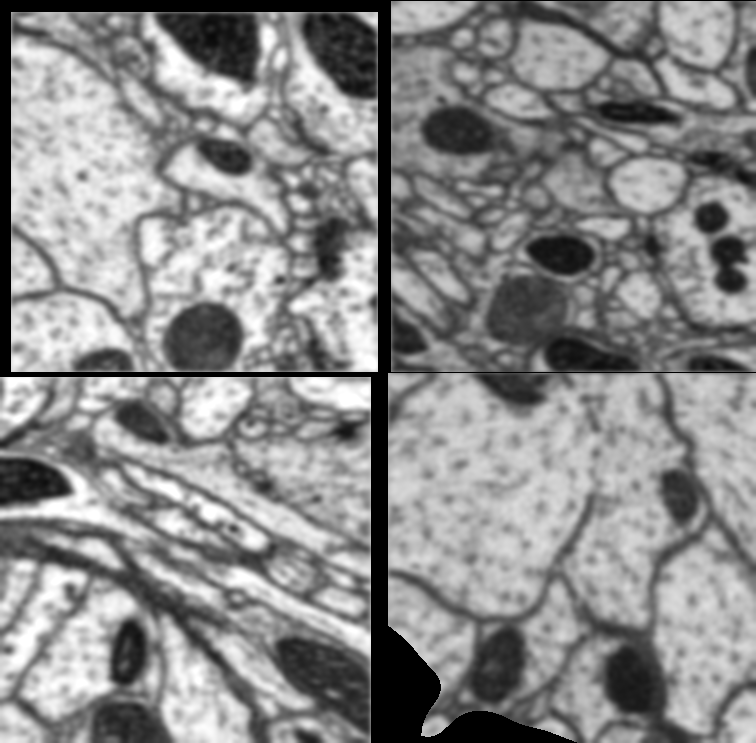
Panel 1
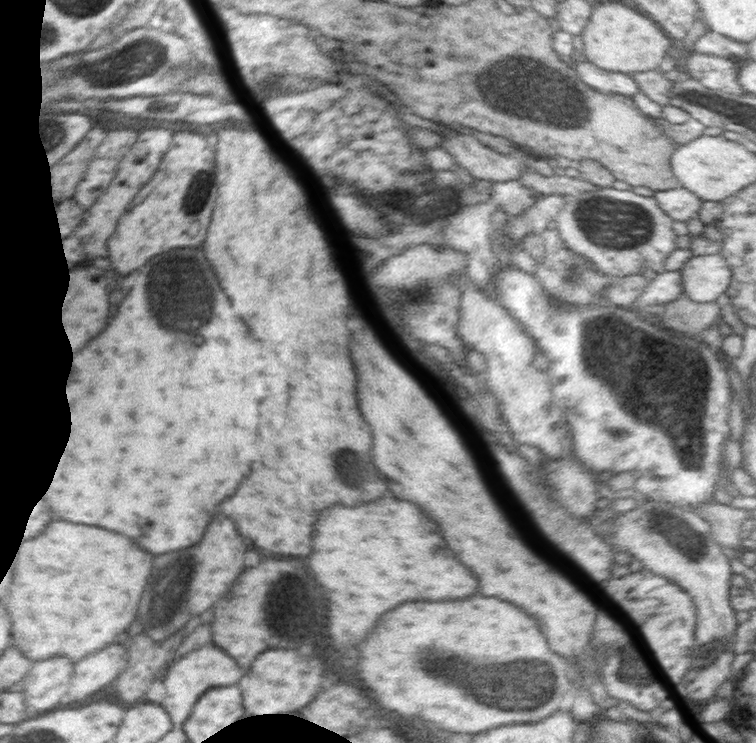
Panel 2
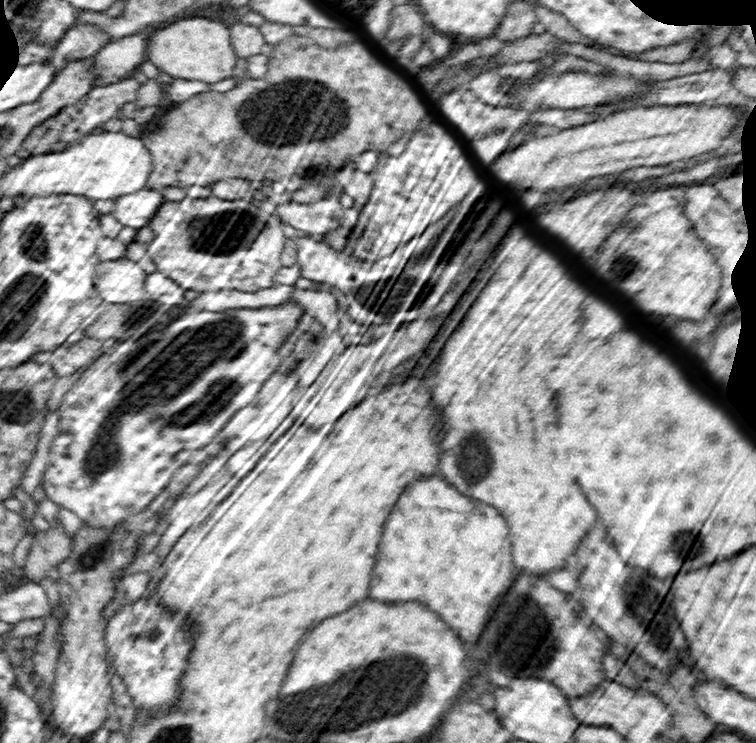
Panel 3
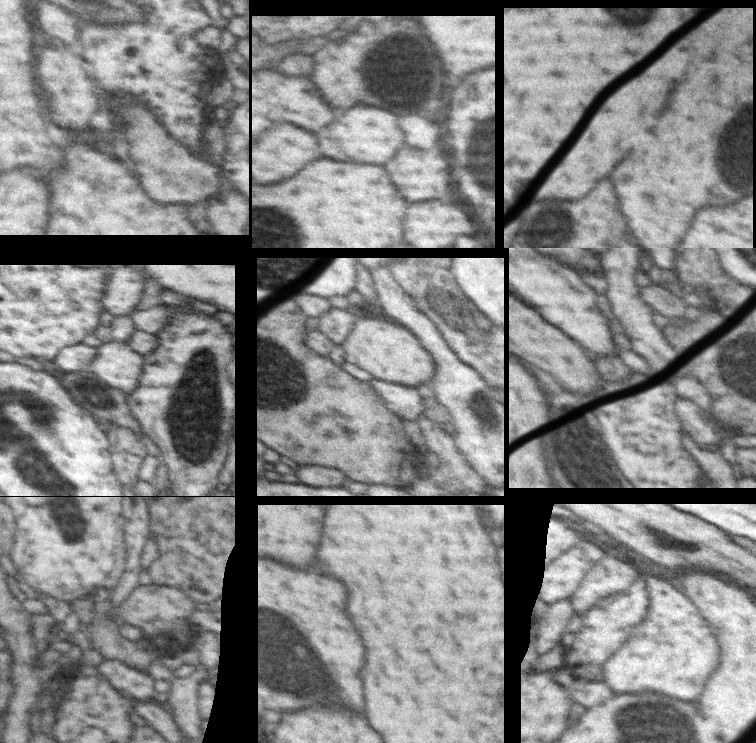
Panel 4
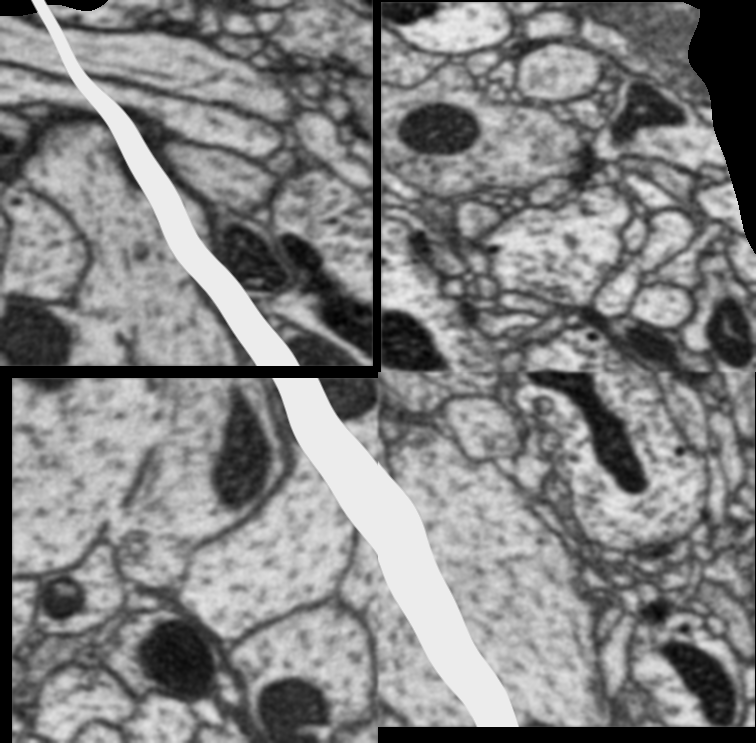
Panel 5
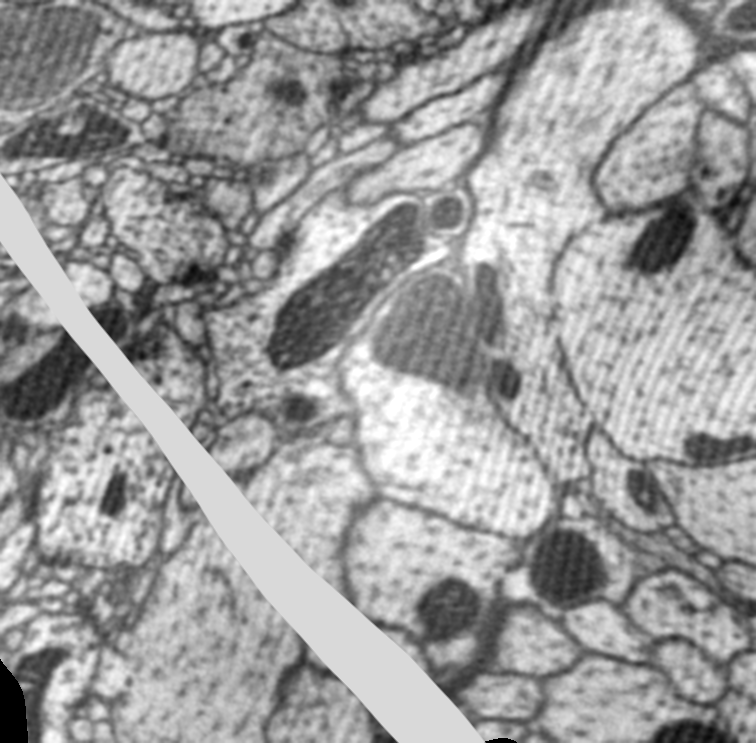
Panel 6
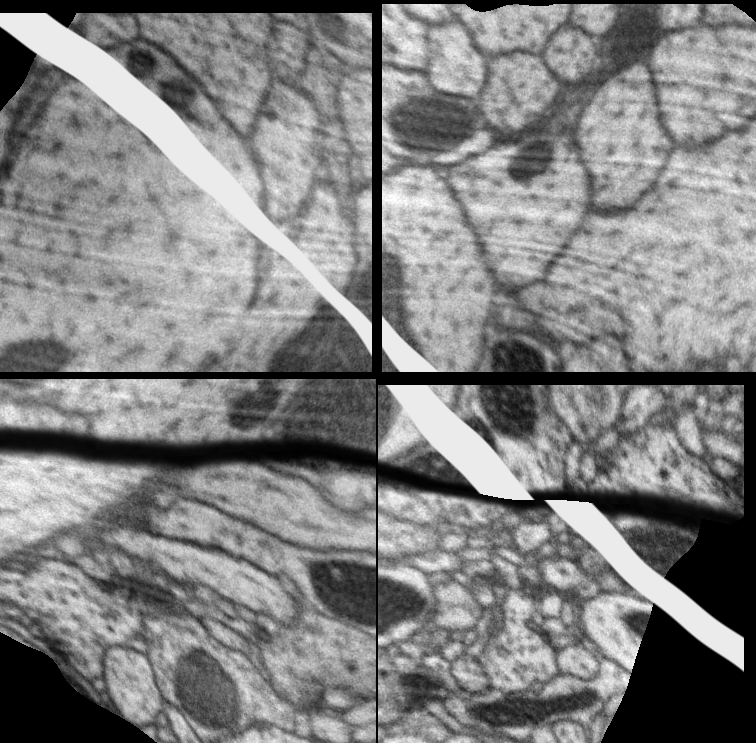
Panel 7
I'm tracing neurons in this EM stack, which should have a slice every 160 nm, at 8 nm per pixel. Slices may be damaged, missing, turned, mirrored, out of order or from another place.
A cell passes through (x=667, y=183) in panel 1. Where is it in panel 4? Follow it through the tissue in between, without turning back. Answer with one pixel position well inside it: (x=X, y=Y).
(x=225, y=287)

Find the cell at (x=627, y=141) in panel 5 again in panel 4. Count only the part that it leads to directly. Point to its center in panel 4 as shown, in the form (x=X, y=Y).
(x=487, y=438)

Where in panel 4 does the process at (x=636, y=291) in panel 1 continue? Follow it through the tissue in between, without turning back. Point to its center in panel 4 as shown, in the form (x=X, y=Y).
(x=116, y=365)

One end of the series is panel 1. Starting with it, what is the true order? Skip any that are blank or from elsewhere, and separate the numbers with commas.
1, 2, 3, 4, 5, 6, 7

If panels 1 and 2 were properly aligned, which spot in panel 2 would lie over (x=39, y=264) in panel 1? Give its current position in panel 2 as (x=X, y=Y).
(x=468, y=584)

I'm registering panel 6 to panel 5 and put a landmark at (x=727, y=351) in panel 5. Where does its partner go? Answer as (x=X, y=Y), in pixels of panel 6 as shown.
(x=19, y=349)

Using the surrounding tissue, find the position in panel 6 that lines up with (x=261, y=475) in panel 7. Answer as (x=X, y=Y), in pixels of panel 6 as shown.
(x=396, y=194)

